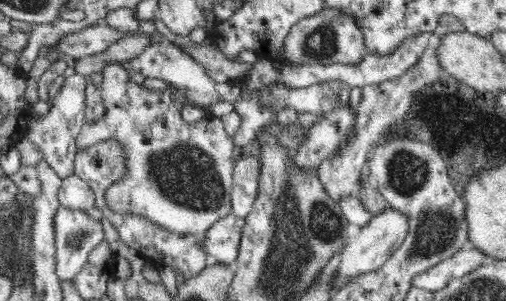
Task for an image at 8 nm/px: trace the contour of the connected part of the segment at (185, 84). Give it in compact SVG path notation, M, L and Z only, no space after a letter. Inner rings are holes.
M166 41L149 45L138 58L123 62L122 66L133 74L137 73L146 78L165 81L173 90L176 97L189 100L193 104L199 105L199 107L203 107L203 104L210 104L210 106L215 107L217 102L225 100L229 100L231 104L235 104L244 94L241 90L241 84L230 83L226 86L218 85L217 82L214 82L207 75L205 68L197 60L193 60L191 56L188 56L180 48Z

